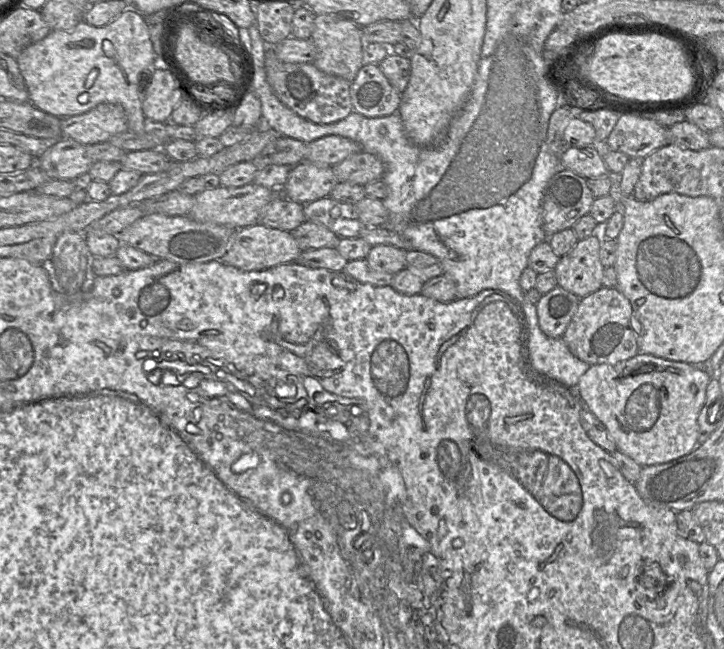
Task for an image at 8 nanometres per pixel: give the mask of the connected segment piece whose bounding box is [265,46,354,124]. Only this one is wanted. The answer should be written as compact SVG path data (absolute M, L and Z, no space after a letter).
M267 46L265 54L265 69L267 81L276 97L285 106L304 119L317 124L331 124L347 117L354 111L350 95L352 82L335 75L326 74L320 71L313 63L283 62L276 56L274 50L269 49L269 46Z

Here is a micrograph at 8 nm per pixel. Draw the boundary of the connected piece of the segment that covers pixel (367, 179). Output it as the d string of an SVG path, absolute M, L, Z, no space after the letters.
M361 151L332 166L332 170L339 183L366 185L382 179L385 167L376 155Z

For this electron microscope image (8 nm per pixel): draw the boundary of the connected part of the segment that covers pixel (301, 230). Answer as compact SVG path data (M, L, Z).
M304 221L290 231L302 251L319 248L336 248L340 237L322 224Z

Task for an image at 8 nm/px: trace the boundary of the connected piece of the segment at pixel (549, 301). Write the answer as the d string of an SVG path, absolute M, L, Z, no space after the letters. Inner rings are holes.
M560 286L543 294L536 304L541 330L551 338L561 338L578 309L580 299Z

